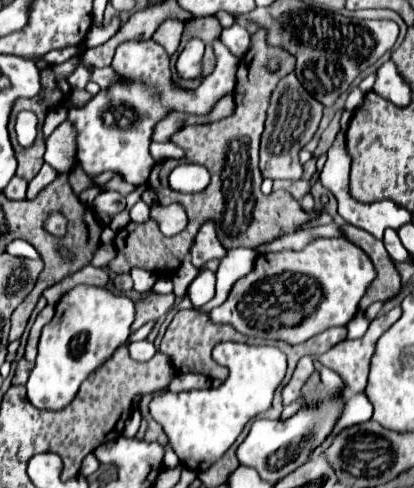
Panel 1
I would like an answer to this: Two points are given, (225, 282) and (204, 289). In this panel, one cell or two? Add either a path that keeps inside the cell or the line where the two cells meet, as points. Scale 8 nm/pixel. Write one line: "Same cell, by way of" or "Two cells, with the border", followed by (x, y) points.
Two cells, with the border (197, 309), (214, 298), (217, 282), (215, 273)

